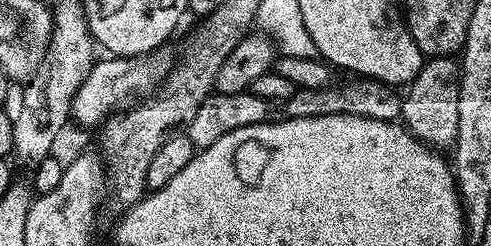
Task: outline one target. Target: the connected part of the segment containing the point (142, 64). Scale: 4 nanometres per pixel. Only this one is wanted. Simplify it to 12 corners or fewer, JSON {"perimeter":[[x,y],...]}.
{"perimeter":[[166,49],[99,58],[70,106],[97,128],[157,92],[176,62]]}

